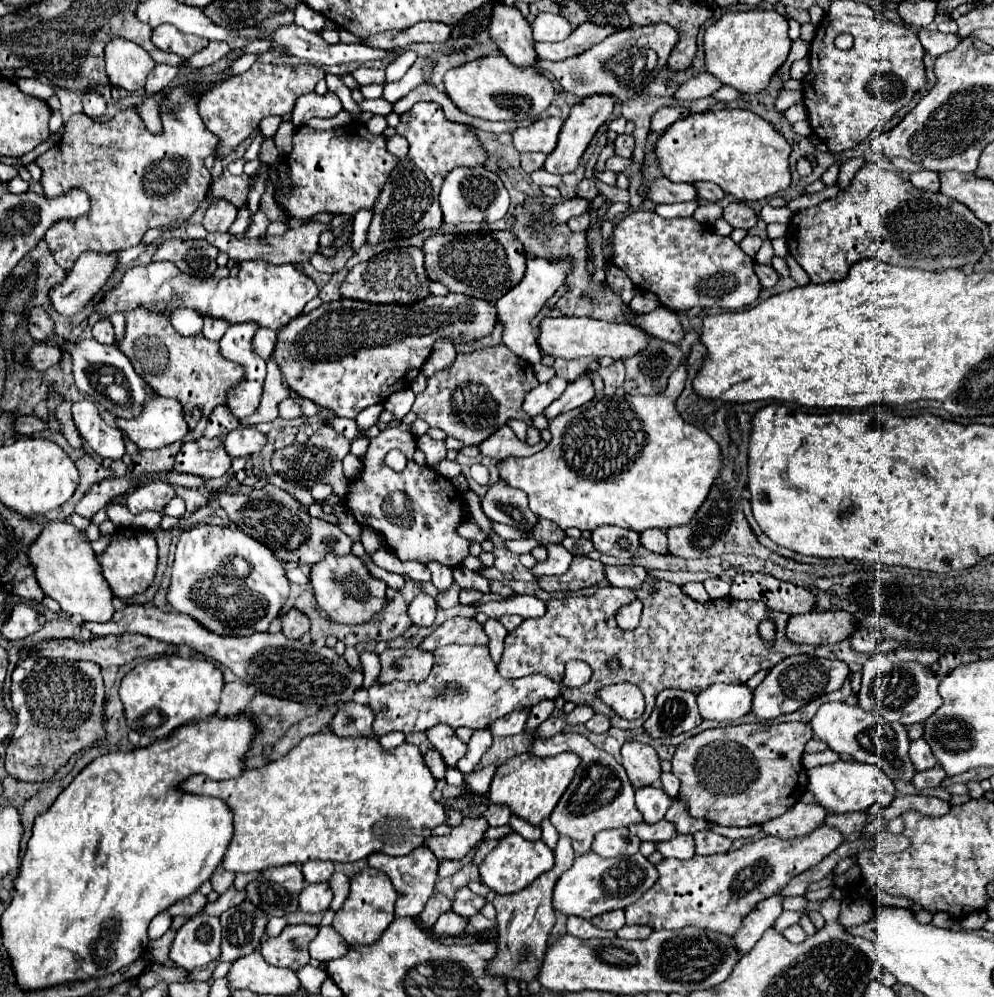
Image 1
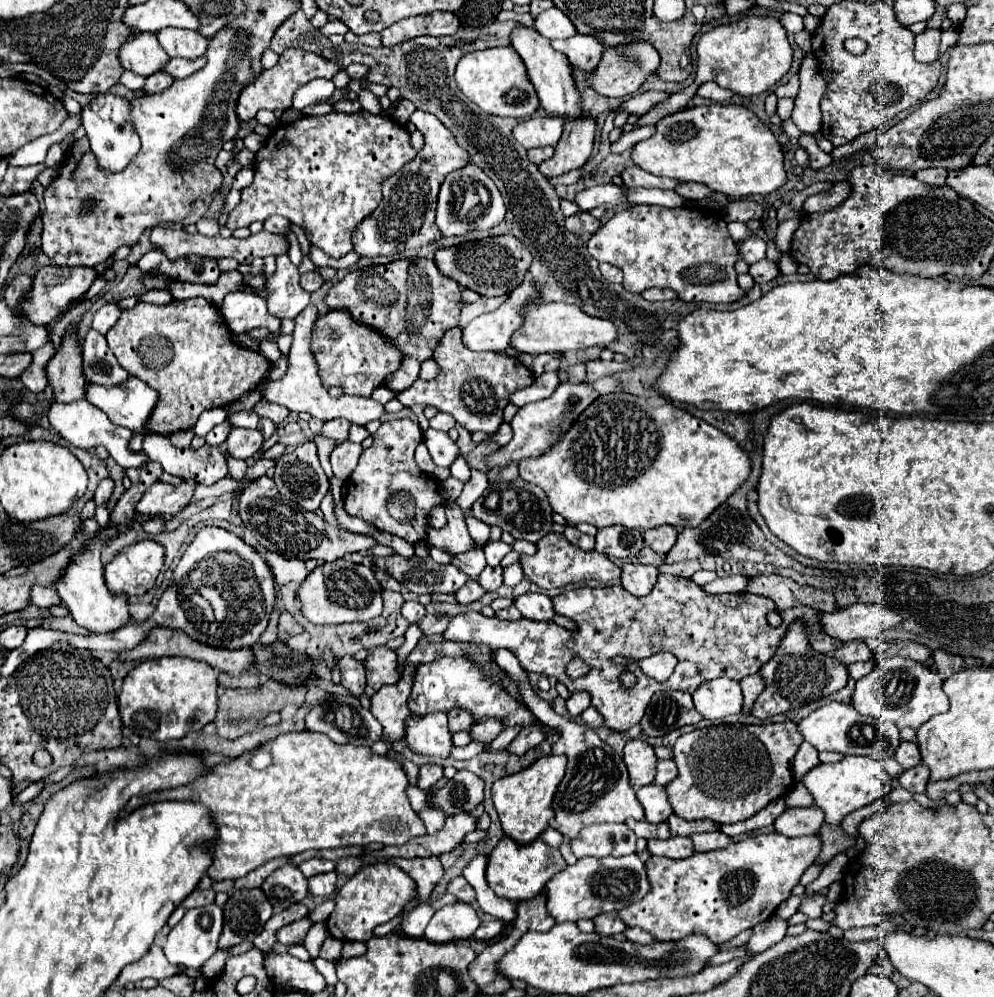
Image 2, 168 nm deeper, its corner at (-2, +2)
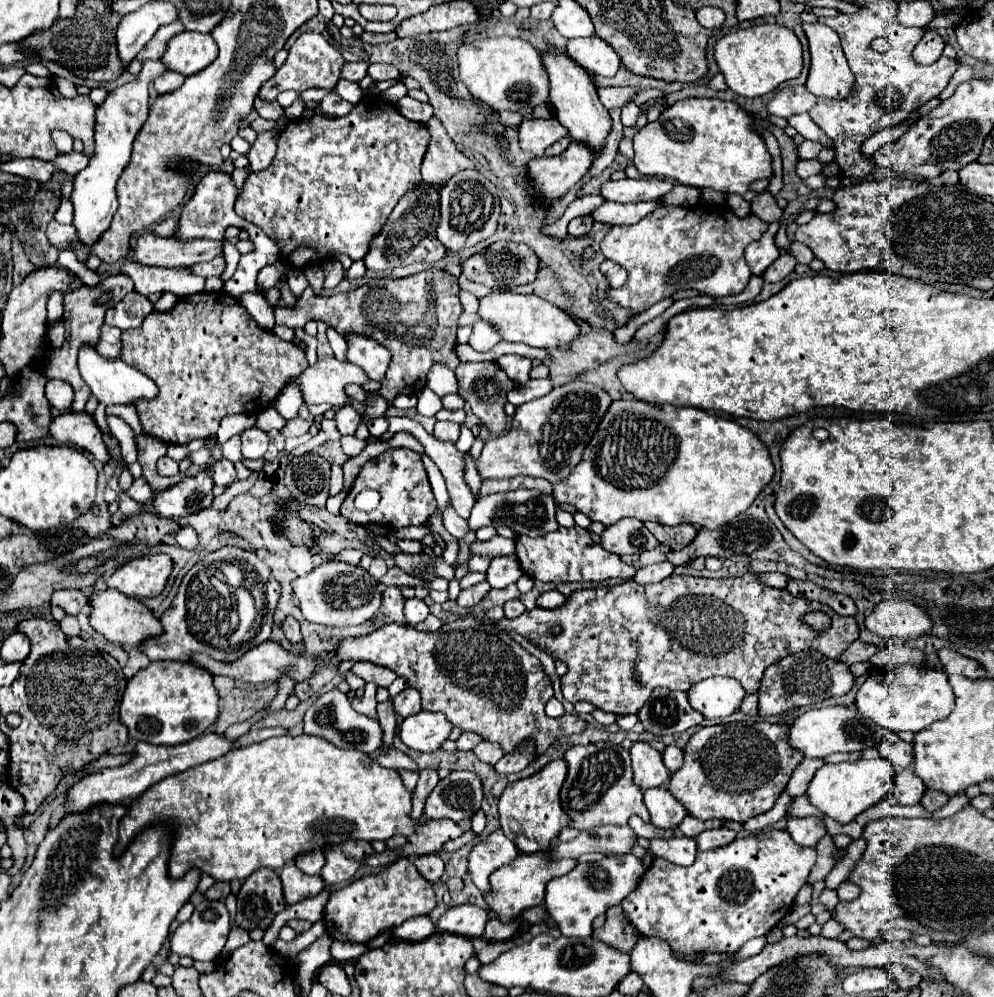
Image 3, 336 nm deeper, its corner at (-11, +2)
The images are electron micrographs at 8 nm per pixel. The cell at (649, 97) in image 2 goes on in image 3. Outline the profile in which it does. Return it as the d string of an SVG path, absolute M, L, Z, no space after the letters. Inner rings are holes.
M600 88L598 90L600 102L604 108L622 108L626 104L630 104L636 96L634 88Z

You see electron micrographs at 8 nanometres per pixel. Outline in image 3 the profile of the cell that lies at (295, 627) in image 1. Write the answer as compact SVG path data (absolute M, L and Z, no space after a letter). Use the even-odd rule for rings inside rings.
M286 616L284 618L284 624L282 624L282 630L284 630L284 636L292 642L292 644L298 644L302 640L302 632L300 632L300 624L296 618L292 616Z

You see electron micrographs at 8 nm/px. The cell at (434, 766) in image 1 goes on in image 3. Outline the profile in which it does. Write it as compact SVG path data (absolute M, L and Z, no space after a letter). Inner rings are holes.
M420 770L420 778L418 778L418 786L416 792L412 796L414 808L412 808L412 816L416 816L416 820L422 816L422 808L424 808L424 800L430 796L430 792L434 790L434 786L438 784L438 772L436 770Z

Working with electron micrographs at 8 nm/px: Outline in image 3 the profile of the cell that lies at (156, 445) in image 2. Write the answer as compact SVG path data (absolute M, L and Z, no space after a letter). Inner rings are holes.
M222 458L222 460L218 460L216 464L210 466L210 476L212 476L216 486L228 486L236 480L236 468L230 460Z

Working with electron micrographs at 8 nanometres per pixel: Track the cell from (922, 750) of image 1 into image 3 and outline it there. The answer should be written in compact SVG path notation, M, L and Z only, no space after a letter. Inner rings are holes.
M888 734L884 742L878 746L880 754L890 760L894 768L910 768L914 764L912 756L912 742L900 740L896 734Z

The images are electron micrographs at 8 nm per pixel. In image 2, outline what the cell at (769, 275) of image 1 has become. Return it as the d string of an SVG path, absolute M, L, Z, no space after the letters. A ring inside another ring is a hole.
M761 260L761 262L757 262L757 264L753 264L753 266L749 268L749 274L753 276L753 280L755 280L757 284L765 284L765 282L769 282L769 280L773 280L773 278L779 276L779 268L777 268L775 262Z

